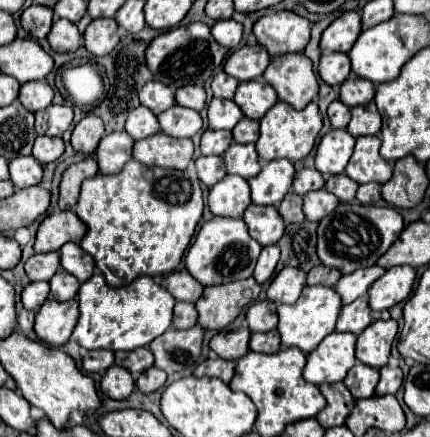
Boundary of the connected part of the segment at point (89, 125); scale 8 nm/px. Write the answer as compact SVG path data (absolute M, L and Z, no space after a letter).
M87 115L75 125L73 135L71 135L71 145L77 153L93 155L97 151L97 145L101 141L103 133L105 133L103 121L95 115Z

